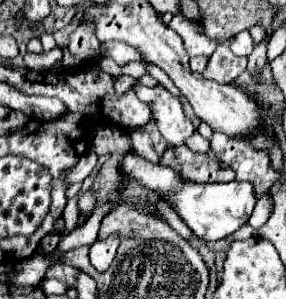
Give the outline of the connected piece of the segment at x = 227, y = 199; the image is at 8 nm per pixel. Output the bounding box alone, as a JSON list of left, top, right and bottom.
[120,151,256,241]

